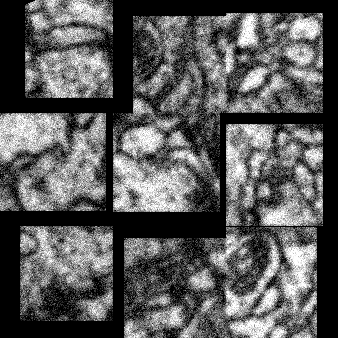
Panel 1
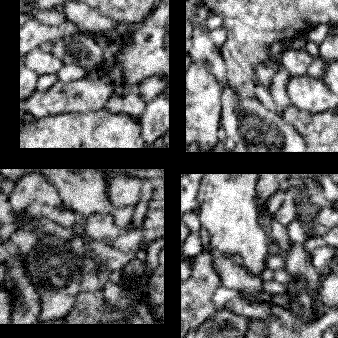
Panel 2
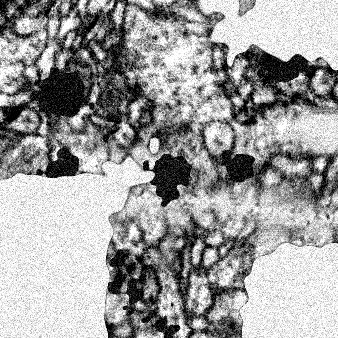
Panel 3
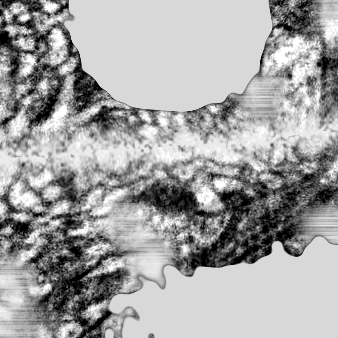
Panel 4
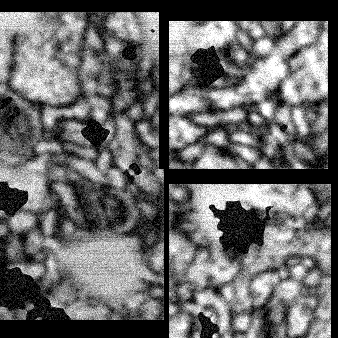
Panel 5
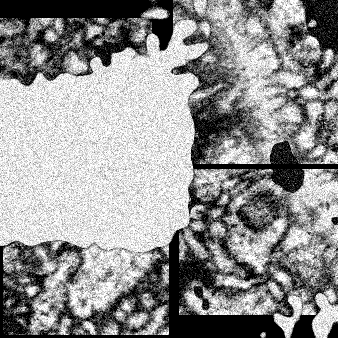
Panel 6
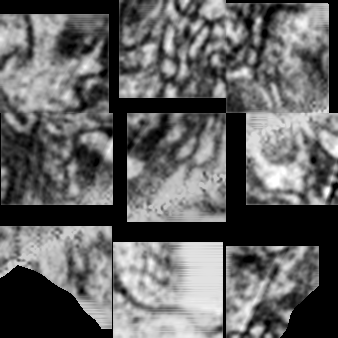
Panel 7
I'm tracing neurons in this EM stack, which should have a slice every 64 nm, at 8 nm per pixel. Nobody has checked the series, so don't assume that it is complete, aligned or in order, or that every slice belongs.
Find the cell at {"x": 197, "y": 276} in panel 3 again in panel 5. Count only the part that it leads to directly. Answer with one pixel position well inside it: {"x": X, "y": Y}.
{"x": 176, "y": 133}

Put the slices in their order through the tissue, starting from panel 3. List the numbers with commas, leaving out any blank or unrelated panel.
3, 5, 6, 2, 4, 7, 1

